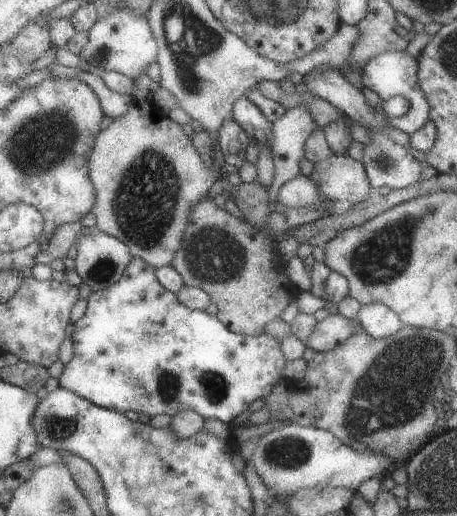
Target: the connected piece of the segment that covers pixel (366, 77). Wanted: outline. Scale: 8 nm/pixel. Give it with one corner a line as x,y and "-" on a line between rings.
405,50
383,51
383,53
375,55
373,59
369,59
369,63
365,63
361,74
361,83
369,87
371,91
375,91
384,103
397,95
409,100
409,110
406,117
389,119
390,126
407,133
407,135
415,133
415,131
421,129
430,120
431,107
429,107
425,93
419,87
417,70
418,60
413,59
411,55
407,55

